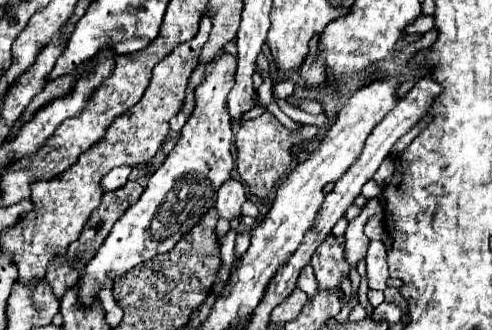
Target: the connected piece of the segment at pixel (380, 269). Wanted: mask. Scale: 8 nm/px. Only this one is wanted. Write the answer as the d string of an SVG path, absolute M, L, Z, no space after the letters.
M369 242L369 252L367 252L367 282L375 290L385 290L387 280L389 280L389 270L387 270L387 248L383 242Z

